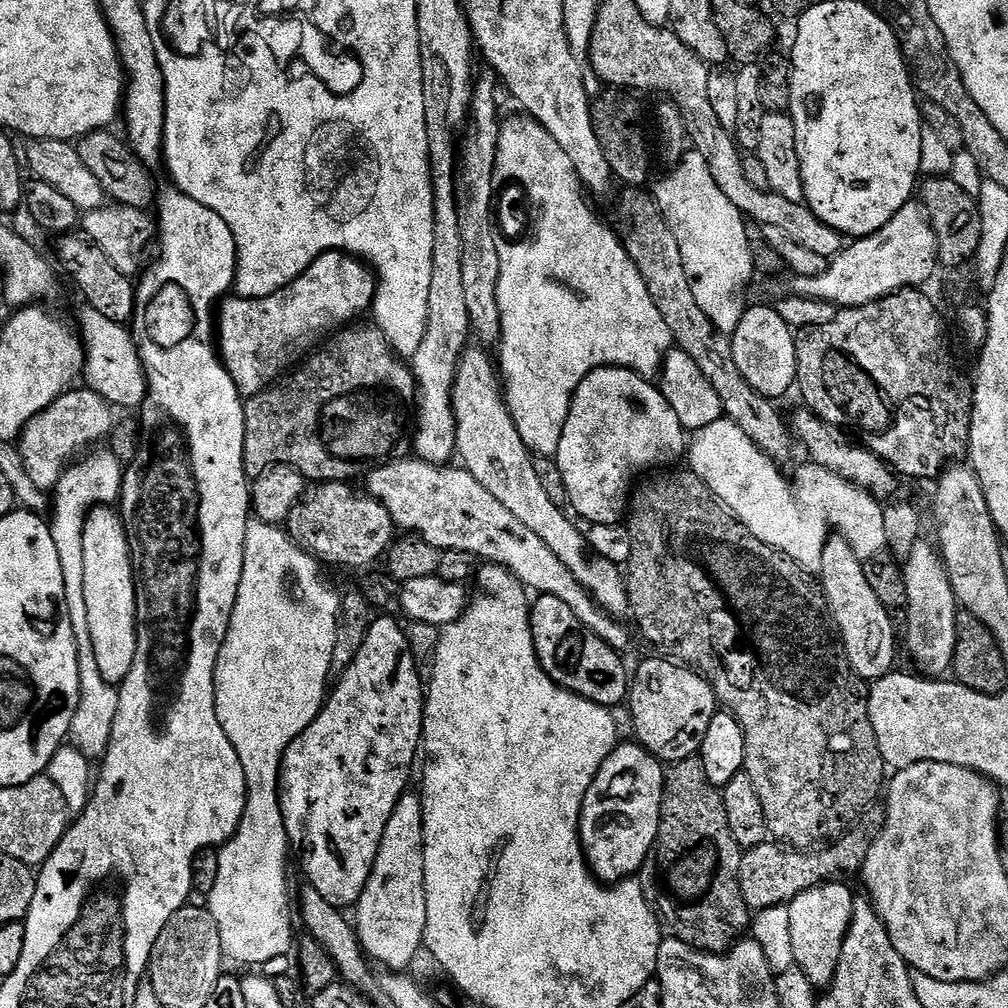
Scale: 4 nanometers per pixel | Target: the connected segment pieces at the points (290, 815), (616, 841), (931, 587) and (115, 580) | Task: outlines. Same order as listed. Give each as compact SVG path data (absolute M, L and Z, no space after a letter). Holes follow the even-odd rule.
M388 616L382 617L381 620L380 617L373 619L370 630L366 634L354 662L350 662L350 666L345 672L339 673L337 680L340 681L337 682L336 689L334 689L334 684L330 695L324 701L323 708L314 718L314 722L310 722L310 726L306 726L306 730L302 730L302 734L298 734L298 738L294 738L294 742L290 742L290 746L285 750L280 763L280 809L282 810L282 818L288 831L291 847L295 851L297 848L300 851L301 858L306 863L312 864L311 887L316 888L318 894L322 894L322 898L326 898L326 902L330 902L330 906L335 908L348 910L360 901L360 895L370 878L372 867L376 861L378 846L382 842L382 834L386 830L386 822L390 820L390 814L394 812L394 806L409 787L408 771L411 770L416 756L418 760L424 734L426 684L423 679L420 681L419 671L421 672L421 669L418 667L415 658L412 657L412 651L406 642L406 634L401 621L391 620Z
M620 742L602 762L580 811L580 847L593 876L611 886L635 877L656 844L666 768L636 742Z
M922 538L903 561L908 607L908 652L919 671L928 678L951 673L956 649L956 595L950 586L948 571L939 547L931 539ZM932 543L932 544L931 544Z
M82 536L84 577L82 590L86 594L86 618L90 618L90 638L94 642L94 659L98 662L98 674L114 685L124 683L130 666L134 666L136 653L136 579L132 573L132 555L128 536Z

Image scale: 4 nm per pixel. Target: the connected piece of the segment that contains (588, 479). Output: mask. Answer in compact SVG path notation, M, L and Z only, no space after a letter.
M595 368L572 395L570 414L564 423L554 459L558 470L562 470L562 482L566 482L571 511L581 520L618 524L629 511L630 493L637 483L636 476L667 469L675 465L672 464L675 460L683 461L685 456L686 429L682 422L678 422L678 414L674 414L670 402L666 402L663 392L651 379L628 368Z

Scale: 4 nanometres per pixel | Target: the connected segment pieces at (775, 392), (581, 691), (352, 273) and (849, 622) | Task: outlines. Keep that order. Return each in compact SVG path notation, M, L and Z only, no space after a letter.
M760 304L757 308L745 307L738 326L730 334L732 349L734 350L734 362L738 362L738 370L742 378L750 384L758 394L769 398L784 396L788 391L793 391L796 383L796 338L794 330L786 322L782 322L782 314L776 312L775 307Z
M537 595L530 604L530 630L538 662L558 686L606 709L627 701L630 672L620 661L621 653L582 626L582 622L574 618L574 610L570 610L562 598Z
M323 252L298 279L266 298L244 300L233 295L225 299L218 308L218 355L241 397L258 394L285 369L311 353L329 334L359 321L363 317L360 315L373 307L377 283L375 271L363 260L346 252Z
M829 535L822 550L822 566L818 580L824 589L824 597L828 599L828 610L832 614L844 652L861 681L871 682L893 671L895 664L892 663L896 660L896 628L892 625L893 613L887 612L882 602L878 602L878 594L870 590L870 582L866 582L861 557L854 554L845 536Z

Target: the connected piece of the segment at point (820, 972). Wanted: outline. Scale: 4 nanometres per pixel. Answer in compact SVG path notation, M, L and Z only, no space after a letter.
M844 882L819 884L798 894L787 905L790 916L790 933L793 943L795 967L800 968L810 978L812 987L817 990L827 989L836 973L836 963L840 961L844 935L852 921L852 902L854 893Z

